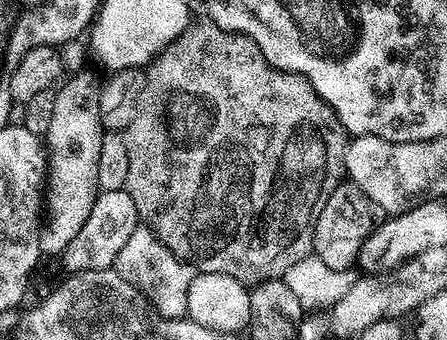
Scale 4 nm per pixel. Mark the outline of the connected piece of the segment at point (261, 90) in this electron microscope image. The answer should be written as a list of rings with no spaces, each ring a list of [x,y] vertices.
[[[210,19],[202,20],[188,25],[186,31],[177,35],[177,39],[173,39],[173,43],[169,43],[169,47],[162,49],[158,57],[146,66],[147,86],[143,89],[133,123],[129,123],[125,130],[129,151],[129,179],[125,188],[133,199],[133,207],[137,207],[140,222],[153,230],[157,239],[161,239],[173,255],[186,261],[199,273],[229,275],[242,285],[254,287],[263,281],[283,279],[289,267],[312,256],[317,223],[329,199],[336,196],[338,189],[335,188],[345,181],[349,134],[329,103],[317,95],[304,77],[273,67],[253,39],[240,33],[226,33]]]

